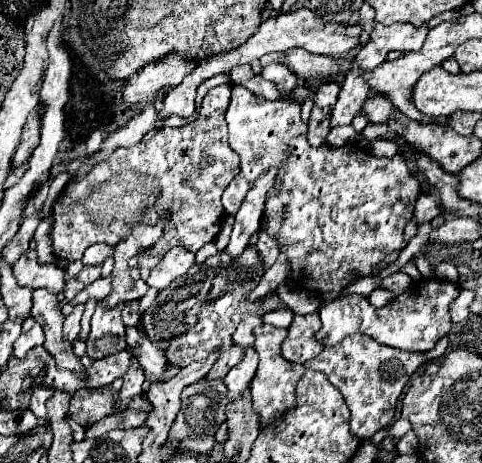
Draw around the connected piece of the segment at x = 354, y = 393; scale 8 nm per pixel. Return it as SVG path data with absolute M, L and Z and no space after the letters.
M354 333L334 347L324 347L324 353L320 353L320 357L314 357L312 361L304 363L304 369L322 371L330 379L330 383L344 395L346 405L350 407L352 433L360 439L370 439L370 435L384 429L392 421L396 411L396 401L406 381L412 377L412 373L426 361L442 357L446 349L448 349L448 337L444 337L440 345L436 345L432 351L408 353L380 345L364 333Z

